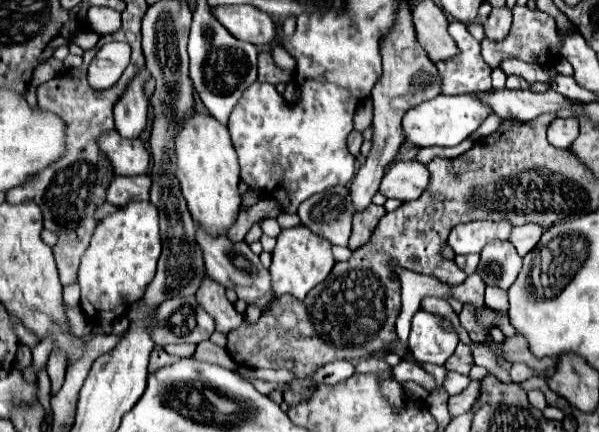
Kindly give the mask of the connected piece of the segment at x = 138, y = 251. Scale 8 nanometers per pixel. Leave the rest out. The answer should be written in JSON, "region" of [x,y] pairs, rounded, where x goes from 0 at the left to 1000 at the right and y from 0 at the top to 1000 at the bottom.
{"region":[[[220,465],[174,502],[160,525],[150,572],[144,576],[130,623],[130,650],[137,664],[137,720],[164,748],[190,743],[194,729],[207,729],[220,697],[230,697],[240,683],[247,655],[257,646],[267,581],[270,567],[264,488],[250,465]]]}

